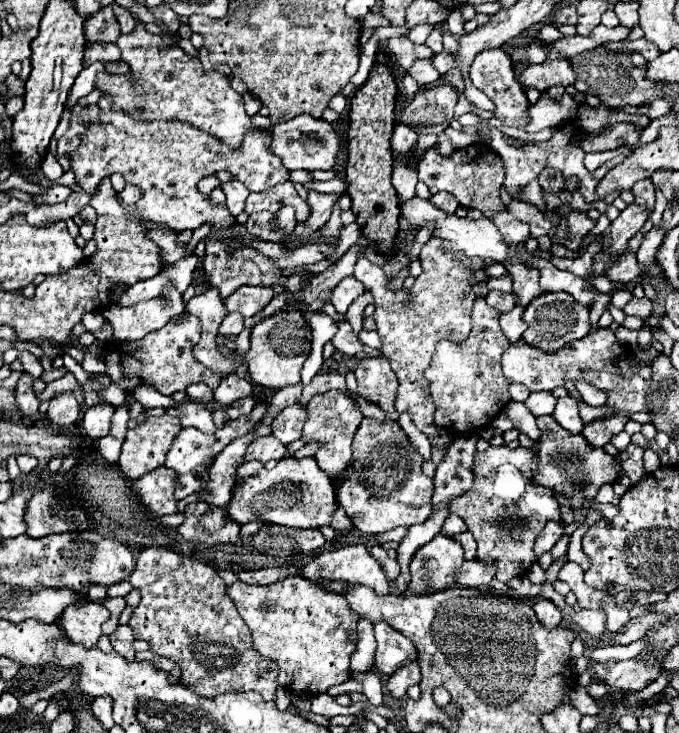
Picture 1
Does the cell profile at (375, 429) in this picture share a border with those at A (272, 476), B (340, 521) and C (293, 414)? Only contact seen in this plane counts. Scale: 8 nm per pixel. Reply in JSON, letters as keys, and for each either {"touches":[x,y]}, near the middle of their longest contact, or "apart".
{"A":{"touches":[336,496]},"B":{"touches":[347,515]},"C":"apart"}

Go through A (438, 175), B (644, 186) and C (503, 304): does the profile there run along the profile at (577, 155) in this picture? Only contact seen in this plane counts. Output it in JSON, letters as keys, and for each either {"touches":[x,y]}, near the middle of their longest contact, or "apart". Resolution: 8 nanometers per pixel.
{"A":{"touches":[500,158]},"B":"apart","C":"apart"}

